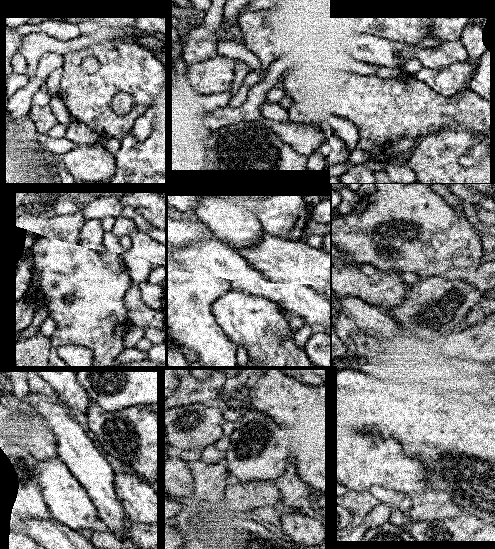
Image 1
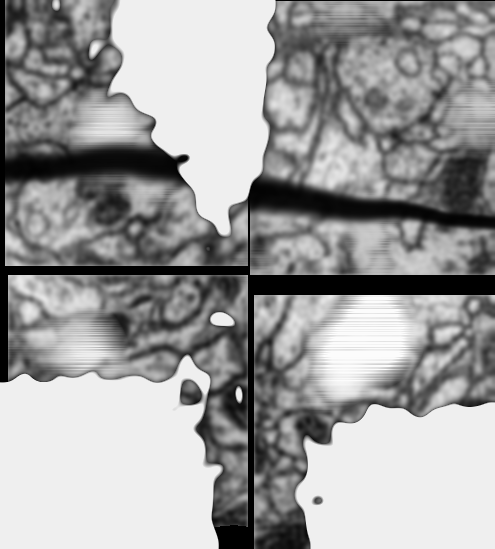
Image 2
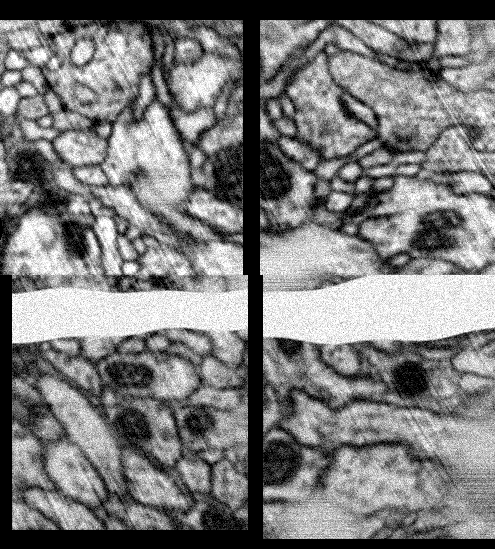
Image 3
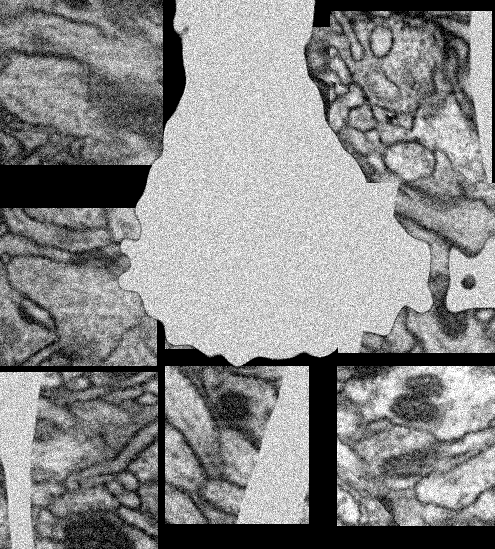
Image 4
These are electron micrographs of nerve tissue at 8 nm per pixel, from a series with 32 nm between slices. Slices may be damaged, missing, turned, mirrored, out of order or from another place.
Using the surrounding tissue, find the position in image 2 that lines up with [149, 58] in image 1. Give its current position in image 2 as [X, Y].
[349, 48]

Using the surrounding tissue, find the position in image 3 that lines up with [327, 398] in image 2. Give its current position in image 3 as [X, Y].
[185, 394]

